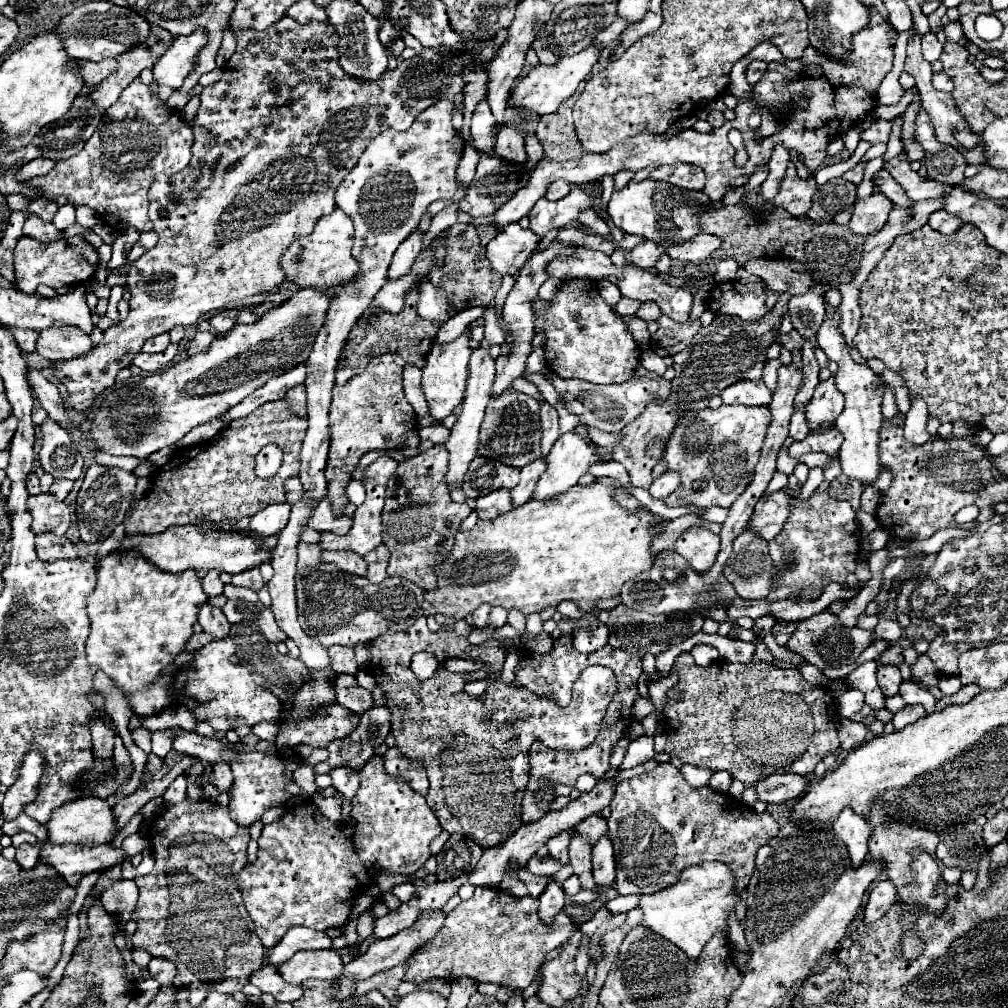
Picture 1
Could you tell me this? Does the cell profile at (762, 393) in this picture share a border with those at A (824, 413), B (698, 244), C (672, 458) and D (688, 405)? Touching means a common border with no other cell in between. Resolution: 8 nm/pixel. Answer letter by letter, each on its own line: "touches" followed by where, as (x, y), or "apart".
A: apart
B: apart
C: touches (744, 405)
D: touches (738, 381)

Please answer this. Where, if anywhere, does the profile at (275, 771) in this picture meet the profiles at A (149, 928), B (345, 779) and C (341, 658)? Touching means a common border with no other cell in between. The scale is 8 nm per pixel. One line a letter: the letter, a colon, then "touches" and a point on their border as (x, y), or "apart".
A: touches (235, 821)
B: apart
C: apart

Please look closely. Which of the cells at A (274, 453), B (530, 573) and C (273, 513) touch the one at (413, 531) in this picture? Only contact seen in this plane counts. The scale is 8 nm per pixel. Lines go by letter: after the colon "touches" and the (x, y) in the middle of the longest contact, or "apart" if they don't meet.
A: apart
B: touches (435, 575)
C: apart

